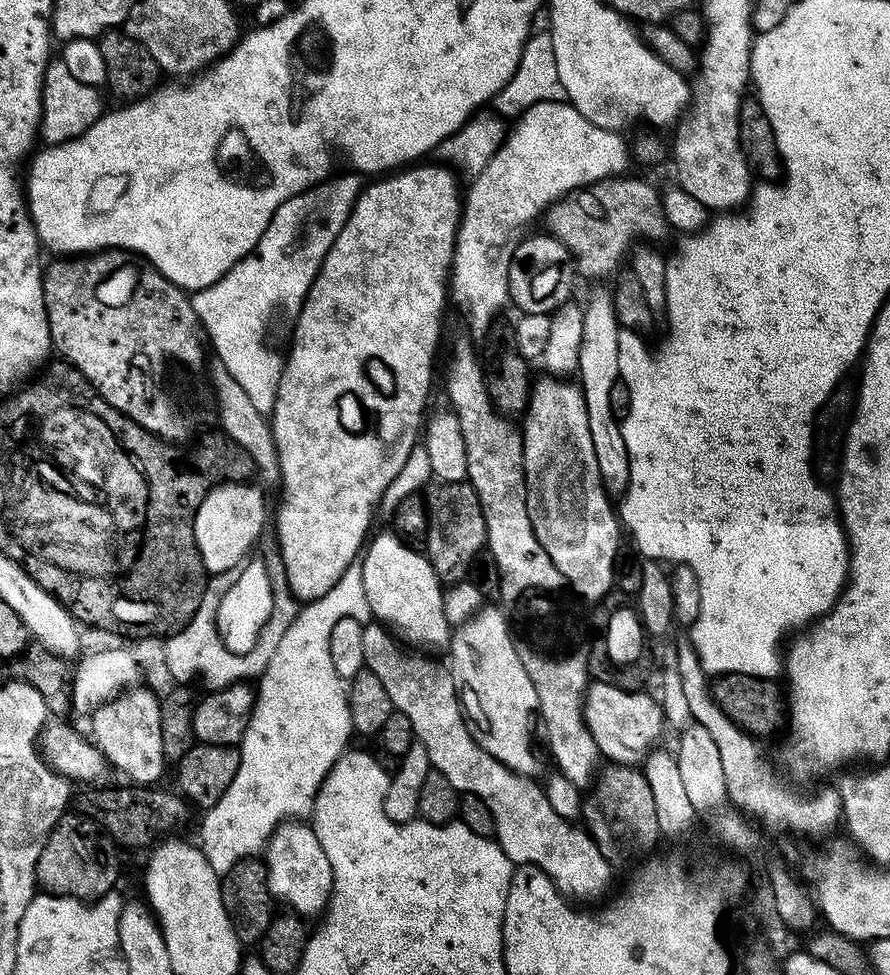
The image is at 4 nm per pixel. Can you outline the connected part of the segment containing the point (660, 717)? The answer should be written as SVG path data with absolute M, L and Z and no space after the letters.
M615 682L589 683L584 693L584 724L605 761L639 765L659 741L656 739L659 738L660 731L666 728L664 712L657 697L647 696L646 693L644 690L628 692L625 688L619 688Z

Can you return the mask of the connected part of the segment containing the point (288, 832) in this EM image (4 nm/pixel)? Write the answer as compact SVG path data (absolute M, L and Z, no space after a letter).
M304 822L277 824L262 853L268 870L268 889L277 901L285 900L291 911L301 918L319 917L332 896L332 867L316 831Z

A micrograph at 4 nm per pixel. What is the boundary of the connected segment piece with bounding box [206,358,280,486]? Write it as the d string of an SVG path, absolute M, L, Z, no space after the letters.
M213 359L207 365L206 376L210 381L210 392L216 395L216 412L220 415L220 424L224 427L223 435L227 439L238 442L242 446L242 450L246 450L246 454L250 454L250 458L254 458L254 466L256 467L255 475L260 476L259 483L264 486L280 484L280 455L276 449L276 443L272 437L272 425L269 417L258 412L257 407L250 402L249 395L238 386L237 381L226 370L226 367L220 360Z

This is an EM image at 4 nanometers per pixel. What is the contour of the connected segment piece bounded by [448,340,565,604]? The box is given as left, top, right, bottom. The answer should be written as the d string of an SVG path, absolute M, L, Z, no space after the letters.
M460 340L448 364L448 400L458 422L462 422L462 438L466 438L467 479L472 480L471 491L480 505L484 525L488 527L487 551L492 551L496 568L500 571L500 596L506 603L520 600L531 588L545 588L552 592L565 587L564 576L550 562L550 554L542 550L530 526L526 510L524 485L524 437L509 417L497 412L484 381L481 361L472 353L466 341Z

